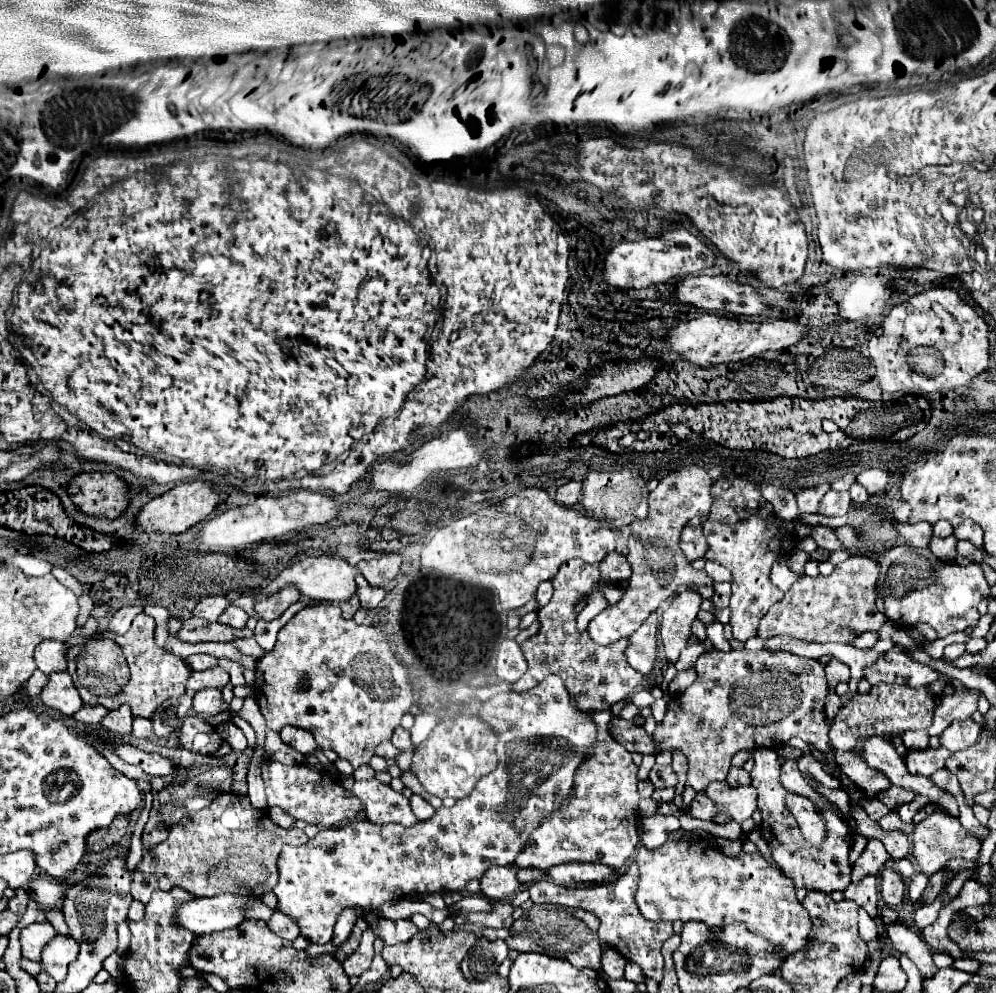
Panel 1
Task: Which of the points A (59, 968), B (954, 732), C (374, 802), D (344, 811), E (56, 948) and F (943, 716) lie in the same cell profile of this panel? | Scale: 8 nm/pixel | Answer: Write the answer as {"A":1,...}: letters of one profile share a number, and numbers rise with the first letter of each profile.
{"A":1,"B":2,"C":3,"D":4,"E":1,"F":5}

